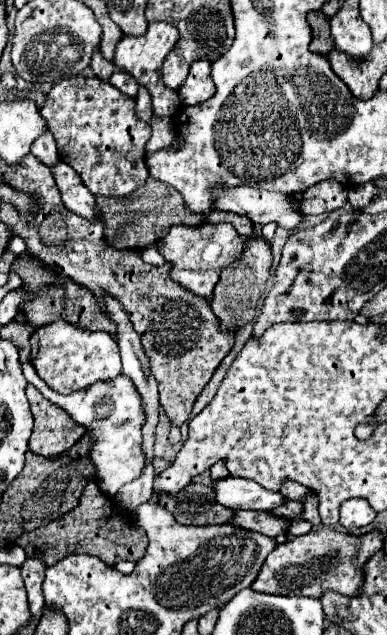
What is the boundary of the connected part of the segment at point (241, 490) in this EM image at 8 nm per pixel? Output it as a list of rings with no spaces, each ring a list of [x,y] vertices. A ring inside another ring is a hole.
[[[222,478],[212,482],[216,502],[230,510],[262,510],[268,512],[284,502],[280,492],[270,492],[246,478]]]

